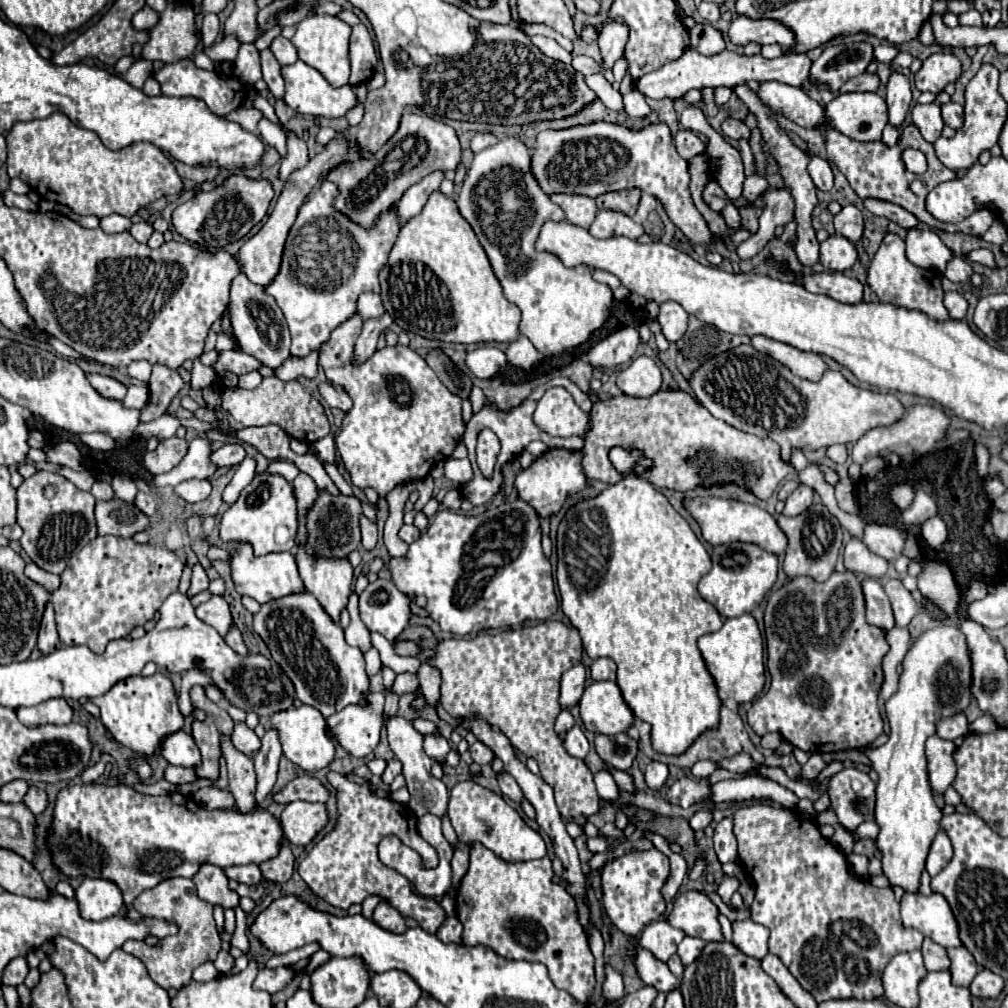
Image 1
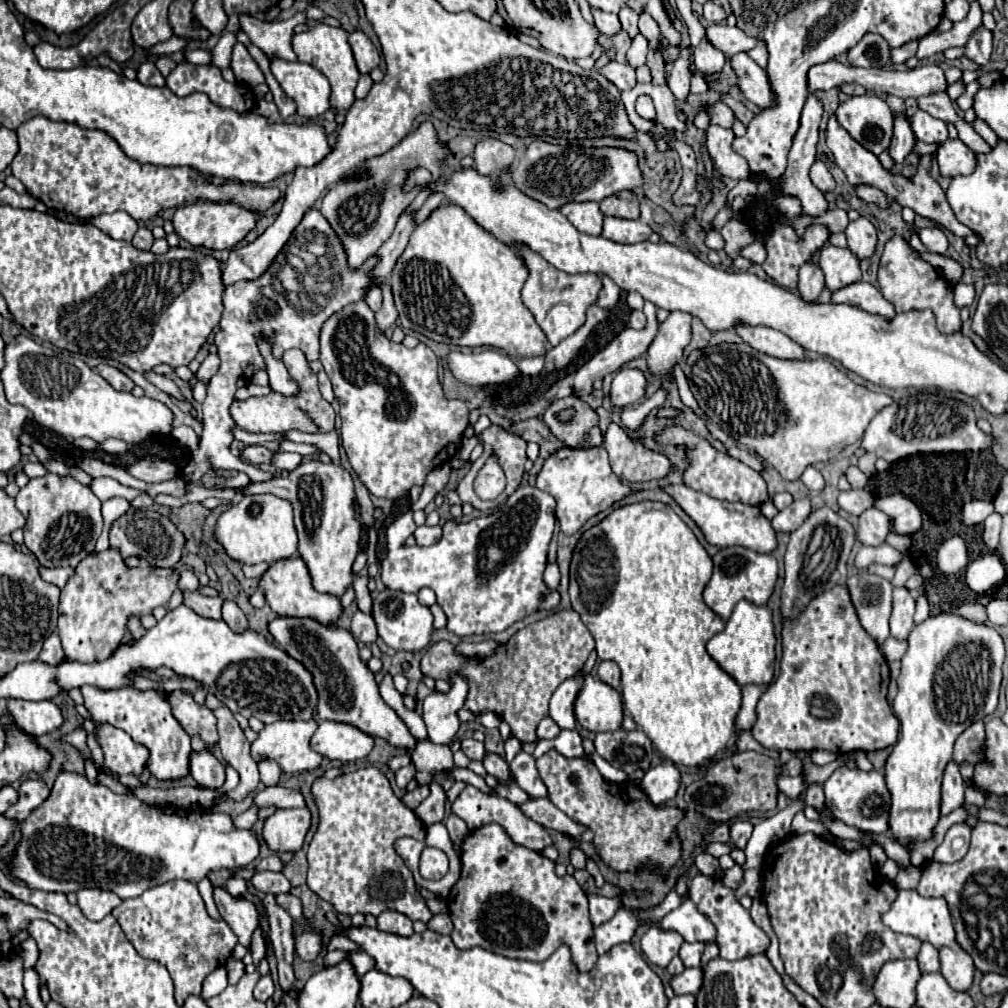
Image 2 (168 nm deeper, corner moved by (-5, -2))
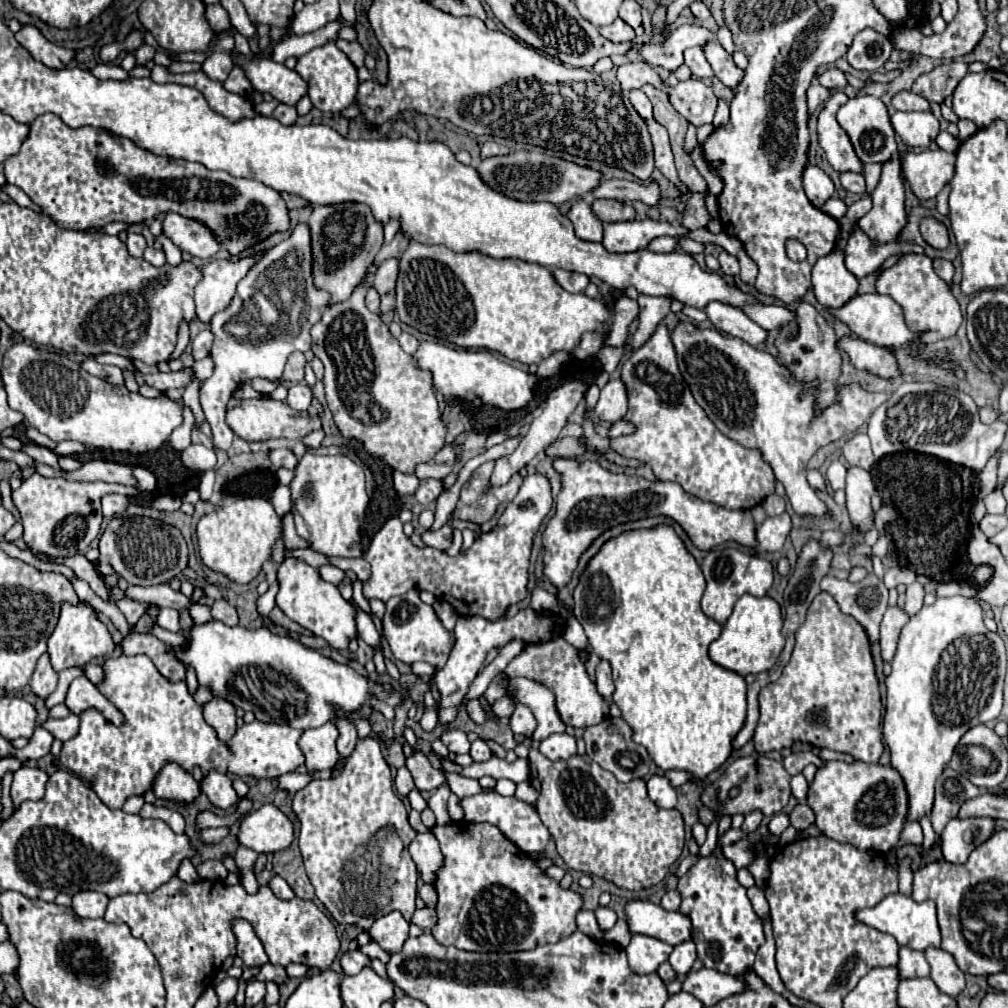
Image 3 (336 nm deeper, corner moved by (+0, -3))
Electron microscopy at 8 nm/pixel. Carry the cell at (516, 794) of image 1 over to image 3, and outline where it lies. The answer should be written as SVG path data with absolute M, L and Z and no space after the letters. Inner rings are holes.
M474 740L472 742L472 748L470 748L470 756L472 756L472 760L474 762L486 762L486 760L490 760L492 758L492 752L490 752L490 748L488 748L488 744L484 742L484 740Z

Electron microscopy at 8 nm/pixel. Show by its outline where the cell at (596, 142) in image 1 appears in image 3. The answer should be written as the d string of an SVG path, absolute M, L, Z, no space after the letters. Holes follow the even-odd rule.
M520 150L506 156L492 156L484 158L480 166L476 168L482 182L490 186L492 190L514 198L514 200L528 200L528 202L550 202L550 204L562 204L568 200L576 200L590 190L594 190L600 184L600 172L578 166L574 162L566 162L560 158L552 158L538 152Z

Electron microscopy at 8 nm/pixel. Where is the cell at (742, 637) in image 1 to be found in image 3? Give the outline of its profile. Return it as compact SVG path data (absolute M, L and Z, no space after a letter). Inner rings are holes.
M744 594L736 602L732 616L722 626L720 638L712 642L710 658L716 664L720 664L728 670L734 670L742 676L770 670L776 664L776 660L784 648L784 636L780 634L780 630L782 630L780 604L770 596L756 598L752 594Z

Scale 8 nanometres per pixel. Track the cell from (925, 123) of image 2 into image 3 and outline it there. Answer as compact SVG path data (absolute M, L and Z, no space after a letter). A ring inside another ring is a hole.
M894 112L890 122L894 132L910 148L926 148L940 130L940 124L932 112Z

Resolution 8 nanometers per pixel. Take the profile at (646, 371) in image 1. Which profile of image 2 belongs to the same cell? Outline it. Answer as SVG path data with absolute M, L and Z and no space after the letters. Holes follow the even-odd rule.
M623 367L613 377L611 403L617 405L617 407L625 407L625 405L635 403L641 397L645 397L645 391L647 391L647 377L645 377L645 373L639 371L639 369Z

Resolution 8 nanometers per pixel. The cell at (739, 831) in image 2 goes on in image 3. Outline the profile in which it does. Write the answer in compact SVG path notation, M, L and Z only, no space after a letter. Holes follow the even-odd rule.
M748 812L746 818L744 818L744 824L742 824L742 830L744 832L754 832L760 826L762 818L764 818L762 812Z

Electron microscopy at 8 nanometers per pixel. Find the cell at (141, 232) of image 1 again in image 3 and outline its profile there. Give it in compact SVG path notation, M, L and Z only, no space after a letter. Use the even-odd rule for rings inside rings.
M128 232L126 246L128 246L128 252L130 252L132 256L142 256L142 252L144 252L144 248L146 248L146 240L144 240L140 234Z

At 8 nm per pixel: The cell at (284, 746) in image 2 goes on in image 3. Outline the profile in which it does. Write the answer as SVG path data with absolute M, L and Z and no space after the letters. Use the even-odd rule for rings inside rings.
M118 656L118 658L108 658L104 662L104 680L96 686L126 718L122 726L114 726L110 720L102 716L96 708L88 708L80 714L80 730L74 738L66 740L60 752L60 762L64 768L70 768L74 774L80 778L86 778L92 790L98 794L98 798L112 810L122 808L126 798L138 794L142 796L152 788L152 782L156 774L164 768L168 762L176 762L182 770L192 772L194 766L202 768L202 774L218 770L226 774L236 774L240 778L268 778L274 780L282 774L294 772L298 766L304 764L304 754L298 748L298 738L300 730L294 730L290 726L280 726L280 724L262 724L254 720L252 724L242 724L236 728L236 734L228 740L222 742L218 740L214 728L210 728L204 722L202 708L194 702L192 694L186 688L186 682L172 682L166 680L152 664L148 656Z

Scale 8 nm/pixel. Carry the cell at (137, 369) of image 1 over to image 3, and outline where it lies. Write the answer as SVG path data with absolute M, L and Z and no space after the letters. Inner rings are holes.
M182 320L180 326L178 326L178 344L176 344L176 350L170 358L178 358L184 352L186 346L188 346L188 324Z

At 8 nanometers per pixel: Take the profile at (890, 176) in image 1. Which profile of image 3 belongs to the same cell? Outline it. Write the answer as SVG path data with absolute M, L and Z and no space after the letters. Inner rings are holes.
M834 92L830 96L818 116L818 140L834 170L862 172L862 162L854 154L850 138L846 136L846 132L842 132L840 124L836 122L836 112L844 102L848 102L848 96L844 92Z

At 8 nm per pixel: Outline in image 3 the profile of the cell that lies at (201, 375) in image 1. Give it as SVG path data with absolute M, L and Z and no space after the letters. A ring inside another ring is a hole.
M184 407L183 418L182 426L178 426L178 428L172 432L172 436L170 436L170 444L172 444L172 448L176 448L176 450L184 450L184 448L188 448L191 444L191 433L195 418L189 408Z

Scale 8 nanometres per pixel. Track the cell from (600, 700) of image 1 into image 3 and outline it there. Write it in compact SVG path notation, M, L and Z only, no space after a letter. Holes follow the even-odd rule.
M556 638L544 644L526 646L522 654L518 654L504 670L506 676L524 676L546 688L550 688L556 696L556 710L566 726L586 728L600 724L608 716L608 702L602 700L594 682L588 678L584 662L578 658L578 650L568 644L564 638Z

